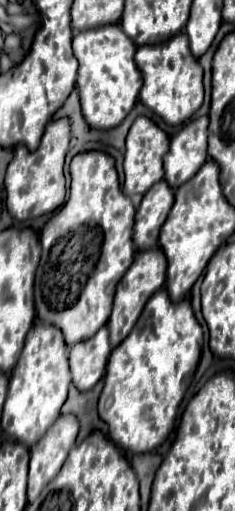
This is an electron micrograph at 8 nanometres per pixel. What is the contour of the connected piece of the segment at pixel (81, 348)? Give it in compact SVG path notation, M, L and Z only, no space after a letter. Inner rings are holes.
M100 328L96 336L90 340L78 342L70 350L70 372L72 382L80 392L86 392L96 386L96 382L106 372L106 362L112 352L110 340L108 340L108 328Z

